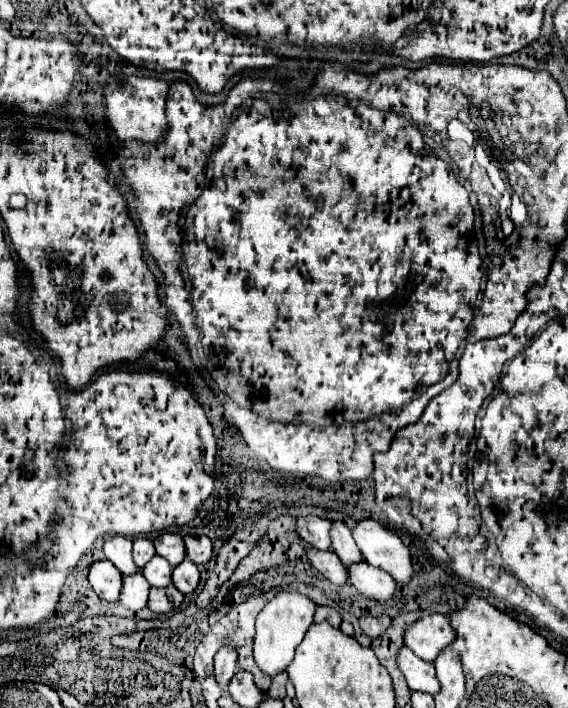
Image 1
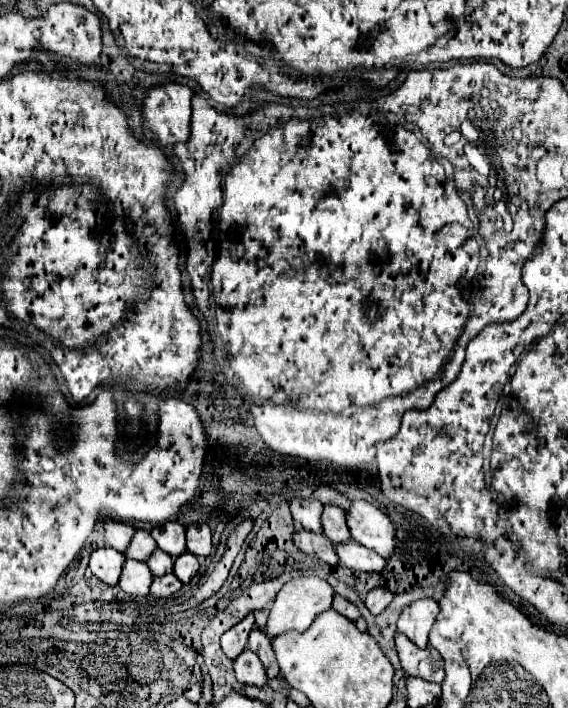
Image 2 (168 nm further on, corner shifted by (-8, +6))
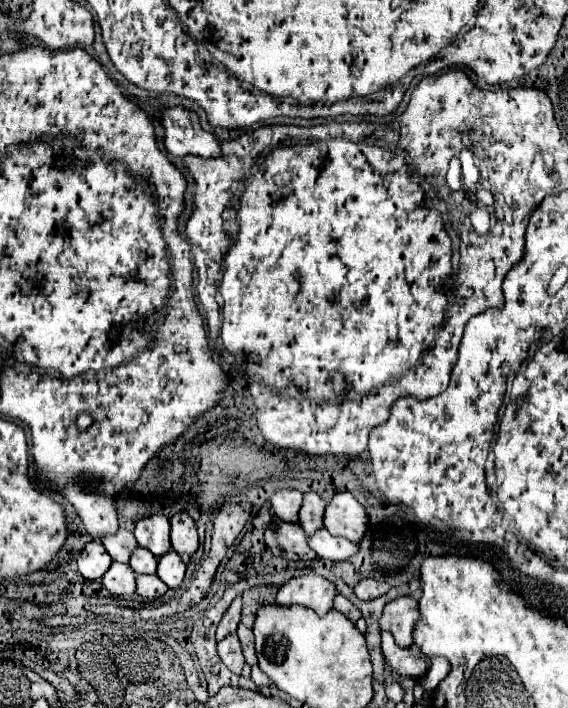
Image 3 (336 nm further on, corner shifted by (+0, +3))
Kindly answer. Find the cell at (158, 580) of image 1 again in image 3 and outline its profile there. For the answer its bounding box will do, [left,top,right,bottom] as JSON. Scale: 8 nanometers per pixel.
[130,548,156,574]

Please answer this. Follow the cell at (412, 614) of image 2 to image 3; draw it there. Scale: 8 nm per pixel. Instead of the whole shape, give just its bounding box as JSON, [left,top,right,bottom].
[380,596,420,648]

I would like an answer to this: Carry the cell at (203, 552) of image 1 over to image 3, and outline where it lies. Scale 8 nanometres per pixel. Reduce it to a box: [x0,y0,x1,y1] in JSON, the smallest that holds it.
[170,512,198,560]

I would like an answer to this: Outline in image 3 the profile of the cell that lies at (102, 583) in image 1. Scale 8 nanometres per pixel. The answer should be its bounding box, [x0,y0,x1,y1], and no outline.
[78,542,112,580]

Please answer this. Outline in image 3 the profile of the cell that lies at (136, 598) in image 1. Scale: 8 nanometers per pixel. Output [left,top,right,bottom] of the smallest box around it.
[102,562,136,596]

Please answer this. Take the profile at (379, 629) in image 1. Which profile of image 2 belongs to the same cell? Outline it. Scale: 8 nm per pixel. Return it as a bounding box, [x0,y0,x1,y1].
[366,587,392,615]

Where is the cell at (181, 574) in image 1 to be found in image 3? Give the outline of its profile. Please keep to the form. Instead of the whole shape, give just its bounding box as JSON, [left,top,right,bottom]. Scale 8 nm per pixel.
[156,550,186,588]

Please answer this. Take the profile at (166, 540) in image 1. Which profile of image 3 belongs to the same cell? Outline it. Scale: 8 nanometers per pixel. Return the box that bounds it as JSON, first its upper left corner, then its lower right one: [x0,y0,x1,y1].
[134,516,172,558]

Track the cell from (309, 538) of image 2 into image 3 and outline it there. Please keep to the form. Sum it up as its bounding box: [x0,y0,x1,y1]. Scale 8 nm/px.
[264,520,316,560]

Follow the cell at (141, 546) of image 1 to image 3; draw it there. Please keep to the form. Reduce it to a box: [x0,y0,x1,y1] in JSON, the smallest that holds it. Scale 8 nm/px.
[102,528,138,562]

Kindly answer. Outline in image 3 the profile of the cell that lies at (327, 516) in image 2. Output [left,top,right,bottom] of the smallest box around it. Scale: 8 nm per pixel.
[300,494,324,536]

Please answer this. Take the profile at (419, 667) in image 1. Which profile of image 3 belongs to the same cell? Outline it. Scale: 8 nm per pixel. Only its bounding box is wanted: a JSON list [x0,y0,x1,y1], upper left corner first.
[382,632,430,680]

